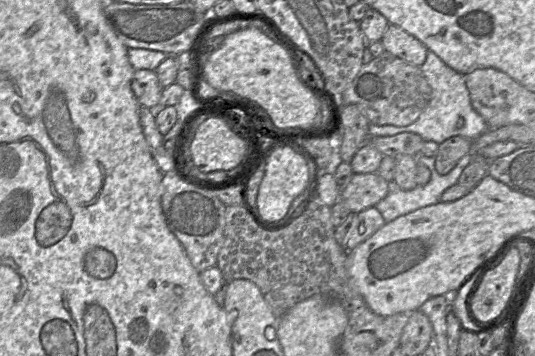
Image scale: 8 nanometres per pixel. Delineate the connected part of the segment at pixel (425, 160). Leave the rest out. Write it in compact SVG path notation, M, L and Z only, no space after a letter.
M475 152L466 154L448 174L441 175L436 170L435 157L417 155L417 165L424 165L431 171L429 182L425 185L418 185L411 190L403 190L392 185L391 191L375 207L383 216L385 223L389 223L419 208L441 202L443 192L449 187L458 184L462 171L475 156Z

